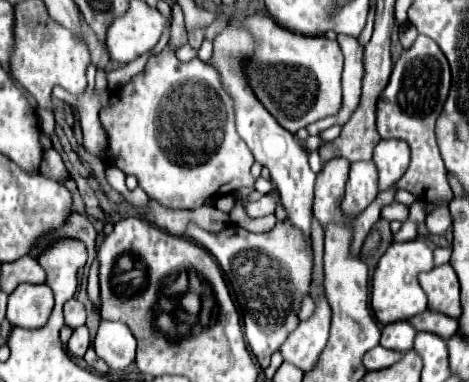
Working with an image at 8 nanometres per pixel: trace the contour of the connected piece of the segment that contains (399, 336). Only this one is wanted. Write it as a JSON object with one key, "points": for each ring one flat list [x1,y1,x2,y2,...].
{"points":[[392,322,382,328,380,346,398,350,398,352,408,352,408,350,412,350,414,336,416,336,416,330,412,326,408,326,408,322]]}

